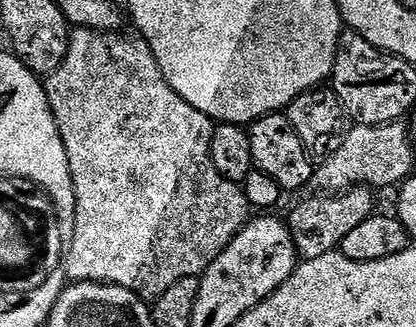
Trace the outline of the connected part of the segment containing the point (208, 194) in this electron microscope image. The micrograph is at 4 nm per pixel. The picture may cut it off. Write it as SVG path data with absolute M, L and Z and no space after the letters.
M75 29L70 35L70 43L60 68L44 82L48 104L56 120L64 166L65 169L66 166L70 169L70 182L74 185L74 235L68 238L68 245L64 250L64 274L67 274L70 282L111 282L114 286L128 288L143 300L153 300L168 292L168 288L172 288L176 280L198 278L205 274L207 268L220 256L220 252L224 252L226 245L246 225L252 208L246 202L241 185L220 176L220 172L216 172L216 164L212 164L210 149L216 125L214 119L192 108L188 100L181 98L172 89L147 42L133 42L130 38L121 38L122 36L121 33L105 30Z

